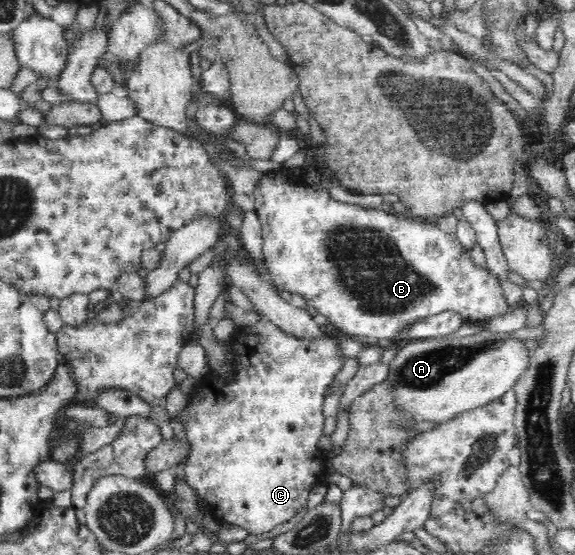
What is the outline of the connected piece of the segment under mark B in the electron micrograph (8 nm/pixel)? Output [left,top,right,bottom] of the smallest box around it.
[254,169,510,341]

